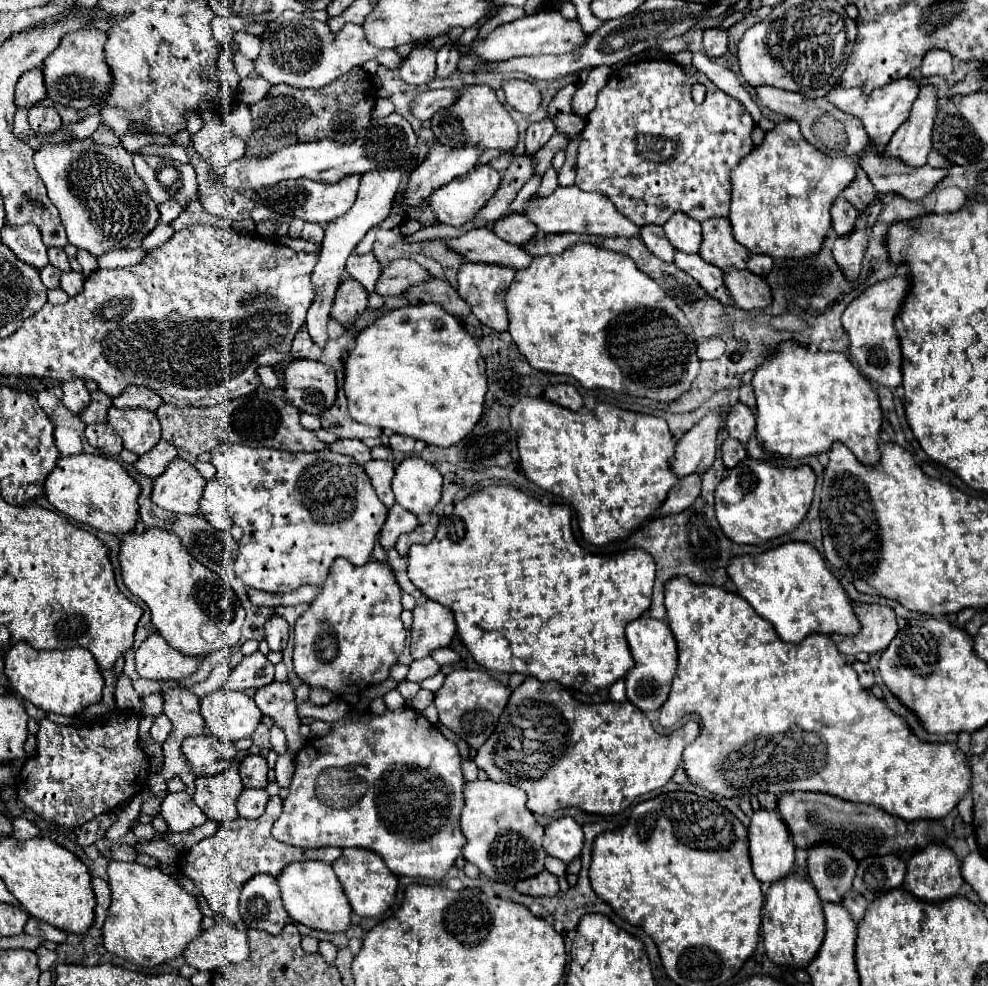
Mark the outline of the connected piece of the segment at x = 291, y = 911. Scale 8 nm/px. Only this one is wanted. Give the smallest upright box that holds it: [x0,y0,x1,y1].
[278,860,352,932]

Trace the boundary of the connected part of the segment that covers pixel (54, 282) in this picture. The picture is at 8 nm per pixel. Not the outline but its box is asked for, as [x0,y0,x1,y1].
[41,264,62,289]

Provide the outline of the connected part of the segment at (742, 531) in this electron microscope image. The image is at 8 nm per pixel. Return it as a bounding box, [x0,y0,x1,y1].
[716,458,816,544]

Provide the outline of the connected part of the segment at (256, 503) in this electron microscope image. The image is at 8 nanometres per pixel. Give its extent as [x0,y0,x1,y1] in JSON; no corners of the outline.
[212,442,388,594]

